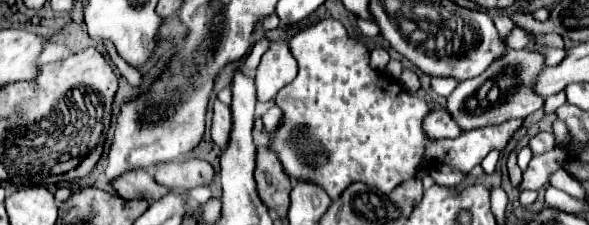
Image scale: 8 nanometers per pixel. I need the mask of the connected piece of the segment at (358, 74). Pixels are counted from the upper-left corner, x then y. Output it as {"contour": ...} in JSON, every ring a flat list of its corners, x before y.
{"contour":[[326,18,306,26,290,38,288,46,298,62,298,76,274,98,284,116,276,132,270,134,268,150,278,154,278,160,290,178,320,186,332,200,336,200,354,182,364,182,382,192,392,192,404,180,418,176,418,168,434,168,434,162,438,166,450,166,454,170,468,172,476,164,480,164,492,148,502,150,510,136,524,122,502,122,498,126,464,132,454,140,436,140,424,132,424,118,432,110,428,102,414,94,408,94,388,74,370,68,368,48,360,40,350,38,346,28,338,20]]}

